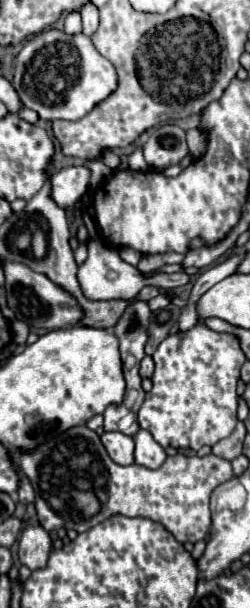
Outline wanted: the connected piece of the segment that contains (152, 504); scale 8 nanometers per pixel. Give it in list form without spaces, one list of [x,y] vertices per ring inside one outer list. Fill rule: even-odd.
[[[86,424],[72,426],[72,430],[56,436],[56,440],[44,442],[32,454],[20,454],[16,464],[34,486],[38,520],[48,532],[58,528],[86,532],[106,518],[122,514],[160,522],[178,542],[192,544],[208,534],[212,490],[234,476],[230,462],[214,454],[204,458],[184,454],[168,456],[158,470],[148,470],[138,464],[120,466],[112,462],[100,436]]]

